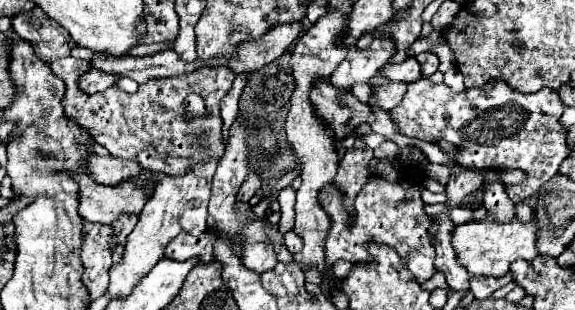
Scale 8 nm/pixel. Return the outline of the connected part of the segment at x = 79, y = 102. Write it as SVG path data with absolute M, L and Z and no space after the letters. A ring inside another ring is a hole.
M71 56L58 58L50 64L52 72L58 74L64 84L66 84L66 94L64 94L64 110L70 118L74 118L82 128L90 130L92 136L96 138L98 144L108 148L108 152L116 158L126 158L142 164L146 170L154 174L168 174L168 176L178 176L184 174L186 170L192 170L198 162L206 162L206 158L218 158L224 154L226 142L222 138L222 118L220 118L220 100L228 94L236 74L224 66L218 68L200 68L192 74L182 74L182 76L170 76L170 78L156 78L138 88L136 94L126 94L118 86L110 86L104 92L86 96L78 88L78 78L91 69L90 61L77 59ZM198 94L206 102L206 108L210 114L206 118L194 118L194 122L186 122L186 96Z

